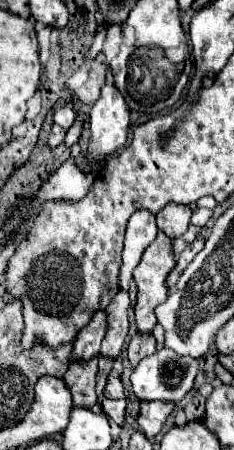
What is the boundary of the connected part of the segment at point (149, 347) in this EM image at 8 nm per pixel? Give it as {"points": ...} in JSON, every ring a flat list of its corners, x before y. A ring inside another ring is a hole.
{"points":[[135,334,129,342,129,362,131,366,137,366,143,358,151,356,155,352,155,336,153,334]]}

